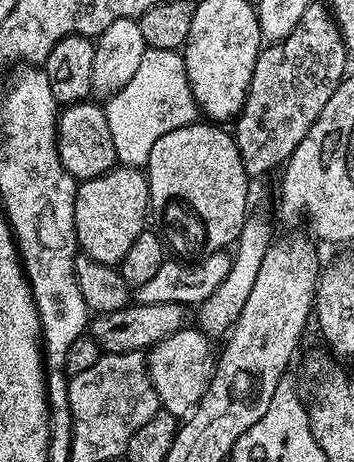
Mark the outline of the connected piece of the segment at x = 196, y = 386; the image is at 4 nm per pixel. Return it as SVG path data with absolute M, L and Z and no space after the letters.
M188 326L177 334L171 334L169 338L157 342L146 353L147 369L159 394L162 411L177 418L186 418L194 412L210 387L211 376L215 373L217 356L215 352L211 353L211 346L212 341L206 333L198 327Z

